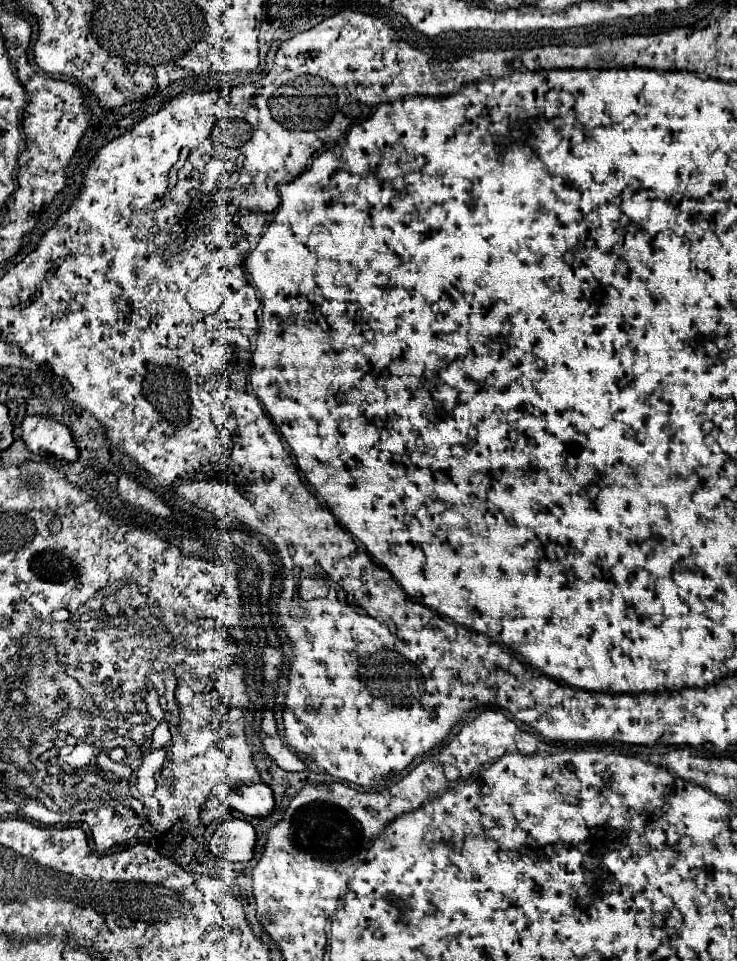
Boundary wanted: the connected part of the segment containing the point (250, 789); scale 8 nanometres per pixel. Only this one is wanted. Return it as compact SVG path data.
M242 785L230 790L226 799L231 809L236 809L248 817L266 817L274 809L274 797L268 785Z

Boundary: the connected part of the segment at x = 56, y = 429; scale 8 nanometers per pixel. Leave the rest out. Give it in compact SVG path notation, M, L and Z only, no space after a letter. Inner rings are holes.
M32 415L20 425L20 437L32 453L50 453L54 459L74 463L78 449L70 435L70 429L54 419Z

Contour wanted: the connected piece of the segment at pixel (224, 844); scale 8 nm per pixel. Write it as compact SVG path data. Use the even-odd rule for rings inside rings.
M226 819L214 831L208 847L226 861L250 861L256 845L256 831L244 819Z

